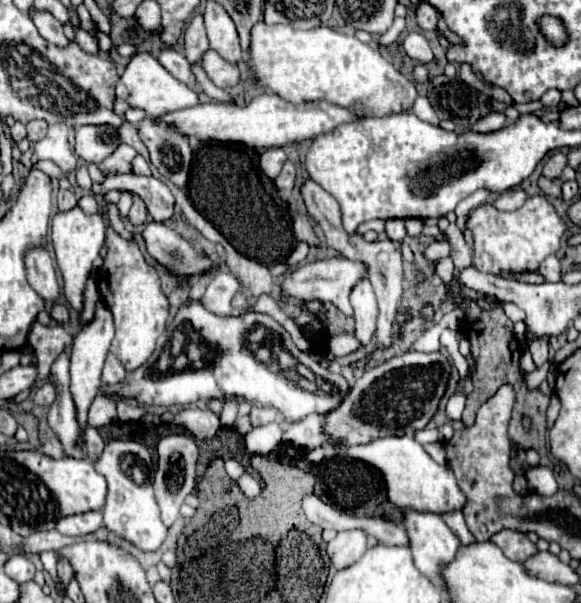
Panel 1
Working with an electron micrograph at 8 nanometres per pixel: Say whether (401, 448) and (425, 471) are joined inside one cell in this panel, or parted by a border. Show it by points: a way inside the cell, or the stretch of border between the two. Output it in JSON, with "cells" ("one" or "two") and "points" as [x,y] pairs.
{"cells":"one","points":[[416,457]]}

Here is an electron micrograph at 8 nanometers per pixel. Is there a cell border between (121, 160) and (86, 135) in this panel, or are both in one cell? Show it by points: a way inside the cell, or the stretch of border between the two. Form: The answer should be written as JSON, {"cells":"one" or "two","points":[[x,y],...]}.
{"cells":"two","points":[[98,165],[101,164],[101,162],[103,162],[105,158],[108,158],[117,149],[117,146],[119,146],[121,142]]}

